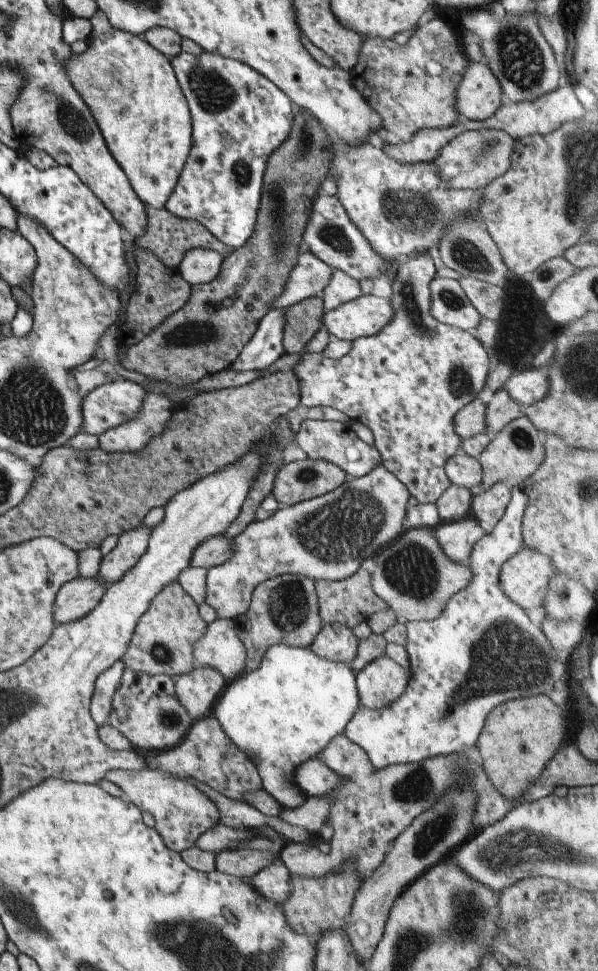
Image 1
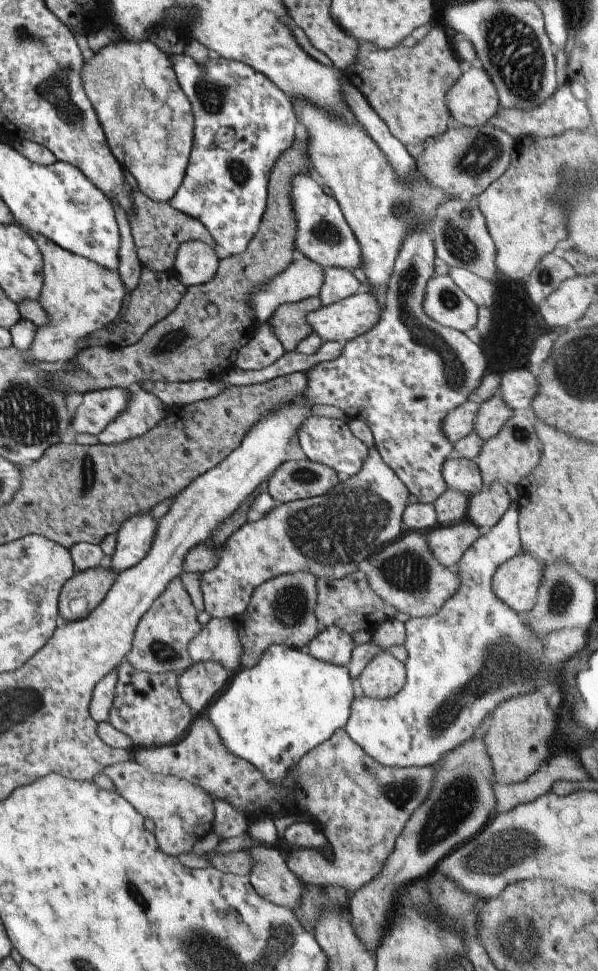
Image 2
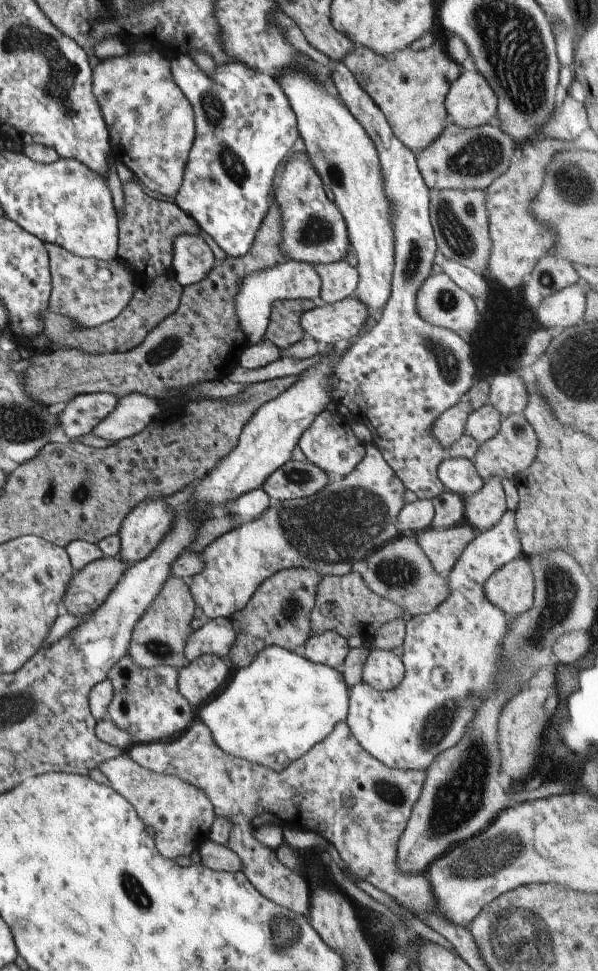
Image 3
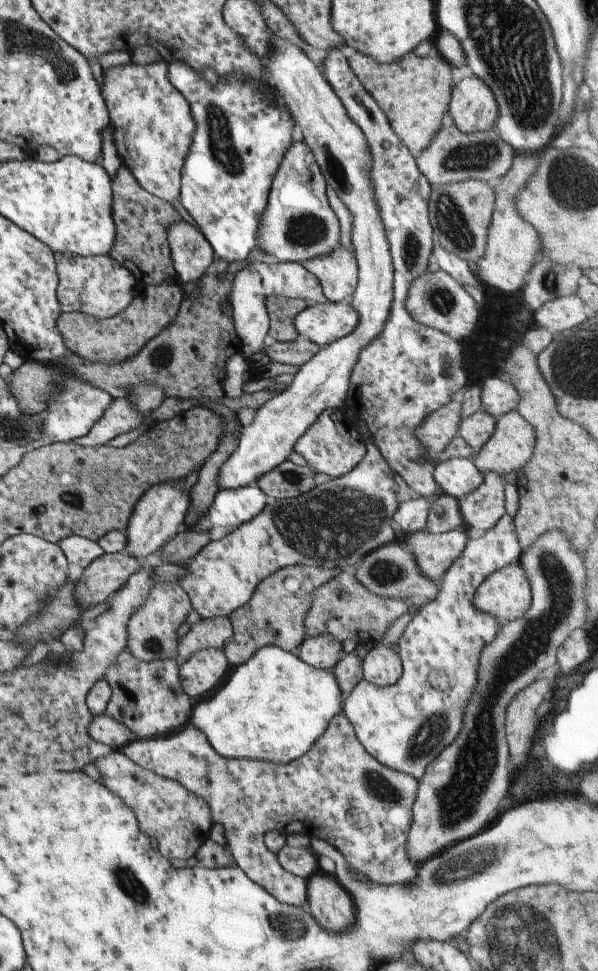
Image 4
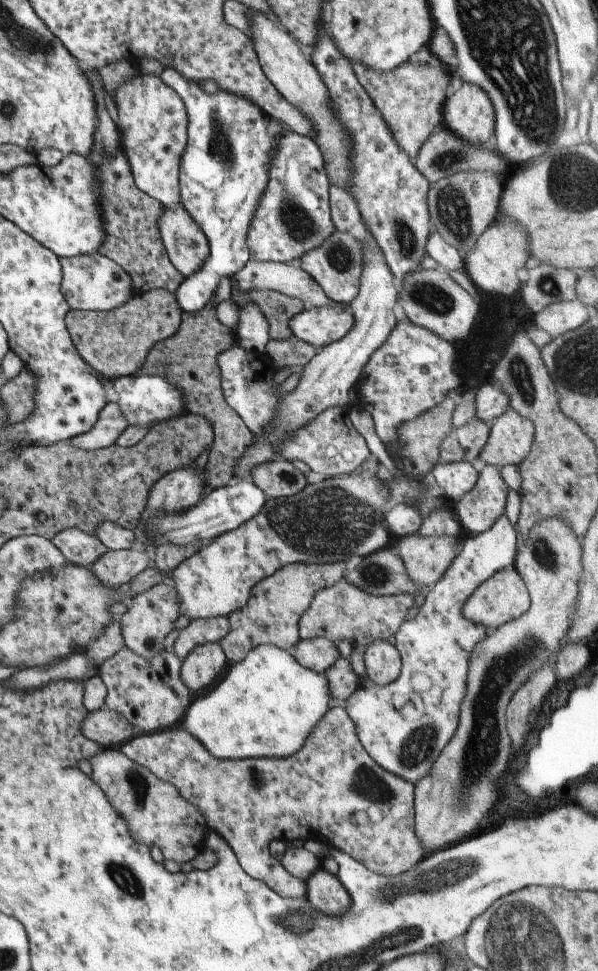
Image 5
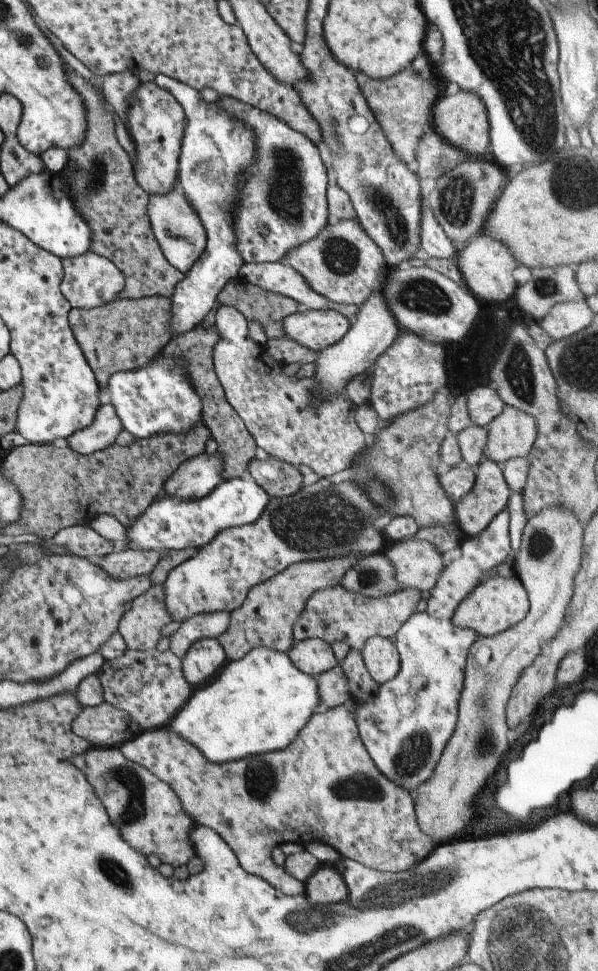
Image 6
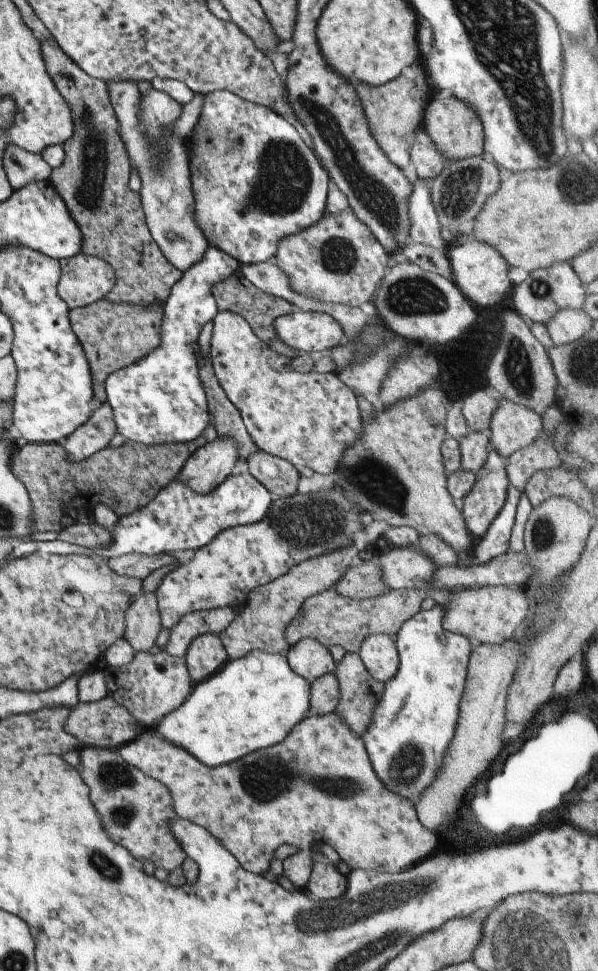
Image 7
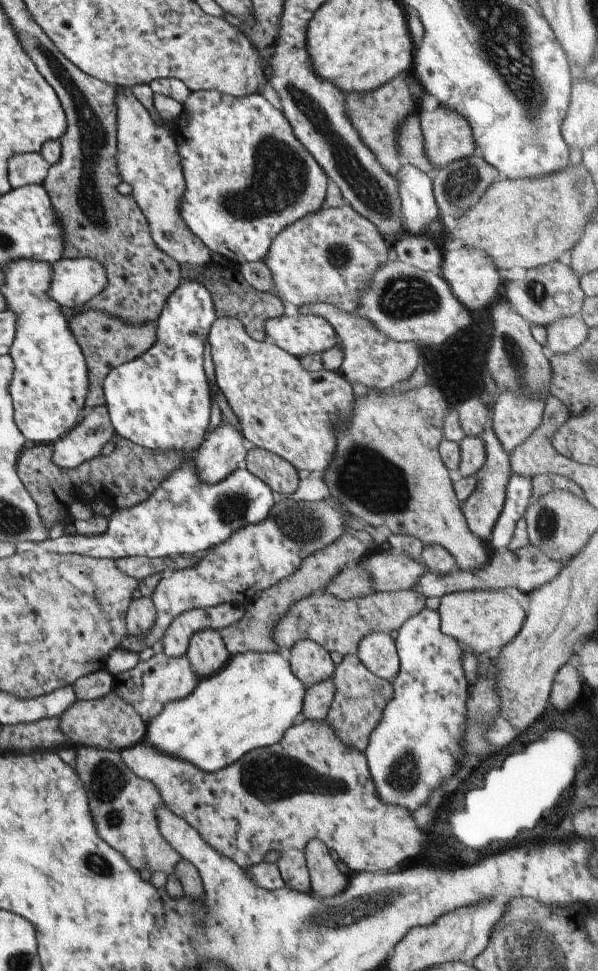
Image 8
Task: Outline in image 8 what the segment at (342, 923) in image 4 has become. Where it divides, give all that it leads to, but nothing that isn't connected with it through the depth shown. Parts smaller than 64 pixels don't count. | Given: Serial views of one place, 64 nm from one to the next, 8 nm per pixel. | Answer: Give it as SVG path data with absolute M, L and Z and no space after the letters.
M311 839L305 845L304 857L313 896L332 897L347 886L348 875L339 872L329 856L328 848L319 839Z

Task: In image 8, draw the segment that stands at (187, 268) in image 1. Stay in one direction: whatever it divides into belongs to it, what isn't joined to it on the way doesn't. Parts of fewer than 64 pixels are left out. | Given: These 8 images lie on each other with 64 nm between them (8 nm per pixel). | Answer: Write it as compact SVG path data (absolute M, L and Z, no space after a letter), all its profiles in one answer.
M115 87L114 103L116 106L116 165L123 182L131 185L133 200L142 210L148 224L152 241L157 248L170 256L179 265L205 266L211 258L210 250L193 235L187 228L185 221L181 219L180 212L176 209L185 190L184 176L180 165L180 156L177 143L171 132L165 127L154 124L147 114L147 110L133 96L130 87Z

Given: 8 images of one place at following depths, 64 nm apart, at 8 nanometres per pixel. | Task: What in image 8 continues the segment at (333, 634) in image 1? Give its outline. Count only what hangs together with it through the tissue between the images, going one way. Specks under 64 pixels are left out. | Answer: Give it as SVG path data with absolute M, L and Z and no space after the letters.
M297 641L285 654L293 676L296 676L305 688L332 676L334 667L329 652L315 641Z

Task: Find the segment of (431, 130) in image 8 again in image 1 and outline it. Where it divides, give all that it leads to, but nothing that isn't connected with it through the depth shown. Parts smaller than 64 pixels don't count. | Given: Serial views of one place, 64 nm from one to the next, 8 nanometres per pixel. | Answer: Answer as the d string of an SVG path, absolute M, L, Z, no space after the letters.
M470 63L453 92L453 106L461 119L481 122L492 116L503 102L499 82L487 63Z

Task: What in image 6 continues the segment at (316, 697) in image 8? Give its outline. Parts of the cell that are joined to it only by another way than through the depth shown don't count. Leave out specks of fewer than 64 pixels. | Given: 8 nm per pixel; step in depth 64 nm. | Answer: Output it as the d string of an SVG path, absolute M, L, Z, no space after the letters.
M339 661L333 668L316 677L316 685L321 709L328 709L335 705L345 705L351 698L346 676Z

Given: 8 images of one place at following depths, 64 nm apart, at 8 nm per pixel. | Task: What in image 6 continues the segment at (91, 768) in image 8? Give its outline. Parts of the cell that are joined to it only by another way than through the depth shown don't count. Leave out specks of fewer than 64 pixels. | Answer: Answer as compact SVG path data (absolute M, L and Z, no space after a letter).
M91 747L85 751L85 778L100 798L109 820L120 828L122 839L146 856L153 852L161 863L186 864L193 854L189 840L192 818L184 811L173 789L140 764L127 760L118 748Z

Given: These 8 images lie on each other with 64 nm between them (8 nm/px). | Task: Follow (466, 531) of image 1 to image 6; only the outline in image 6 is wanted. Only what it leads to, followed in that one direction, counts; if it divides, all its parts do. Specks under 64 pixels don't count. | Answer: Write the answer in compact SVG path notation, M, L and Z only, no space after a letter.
M425 539L395 541L384 554L394 566L402 588L430 591L444 568L441 553Z

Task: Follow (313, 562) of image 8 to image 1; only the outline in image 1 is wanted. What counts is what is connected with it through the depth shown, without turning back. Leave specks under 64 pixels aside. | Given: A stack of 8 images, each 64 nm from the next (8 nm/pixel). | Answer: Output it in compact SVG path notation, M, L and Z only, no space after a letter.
M278 575L269 578L252 591L247 611L234 620L235 633L245 650L245 670L256 670L262 654L274 645L309 648L323 626L317 612L314 580L307 576Z

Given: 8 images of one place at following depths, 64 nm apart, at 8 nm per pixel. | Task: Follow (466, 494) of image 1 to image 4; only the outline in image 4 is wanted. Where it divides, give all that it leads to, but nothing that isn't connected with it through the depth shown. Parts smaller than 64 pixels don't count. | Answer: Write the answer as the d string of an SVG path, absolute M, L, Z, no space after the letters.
M443 492L436 494L428 510L425 530L437 534L461 528L464 526L459 512L458 499Z

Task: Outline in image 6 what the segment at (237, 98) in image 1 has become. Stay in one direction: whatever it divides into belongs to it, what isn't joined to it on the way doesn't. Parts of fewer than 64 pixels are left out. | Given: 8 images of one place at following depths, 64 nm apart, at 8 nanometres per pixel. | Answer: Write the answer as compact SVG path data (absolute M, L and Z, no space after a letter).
M161 73L156 74L153 80L155 84L159 85L159 88L168 90L183 109L185 115L184 135L178 156L176 180L179 190L182 191L193 212L196 212L206 234L206 245L200 258L191 265L191 268L184 274L183 280L176 284L173 294L170 296L170 333L172 334L170 338L172 339L177 333L190 331L197 323L202 322L203 317L211 310L218 292L229 279L235 279L237 270L245 263L240 252L236 249L236 232L231 225L234 224L234 213L242 200L242 190L238 181L253 164L256 155L256 138L254 130L243 119L230 115L218 107L215 101L206 102L201 98L201 94L196 88Z

